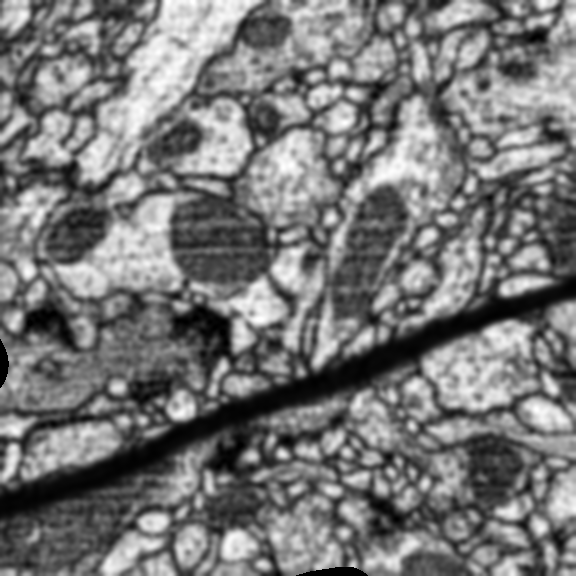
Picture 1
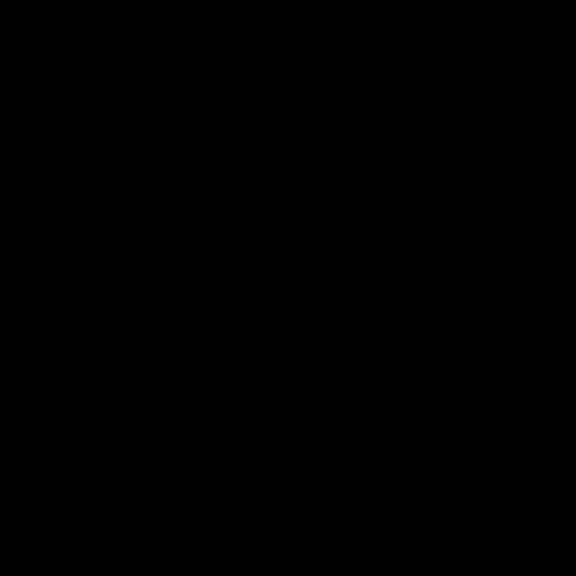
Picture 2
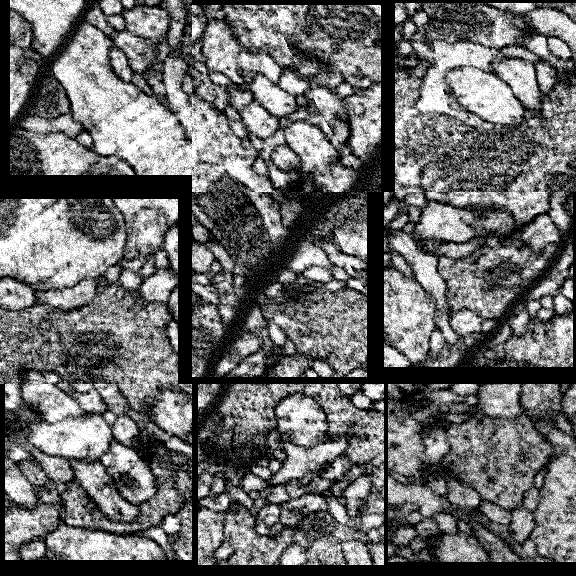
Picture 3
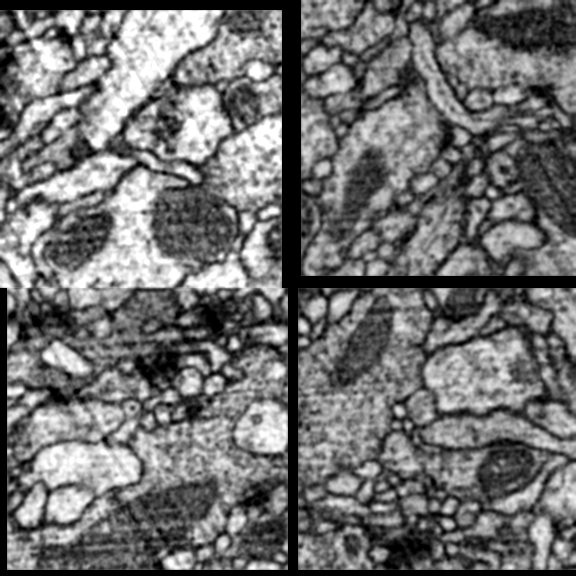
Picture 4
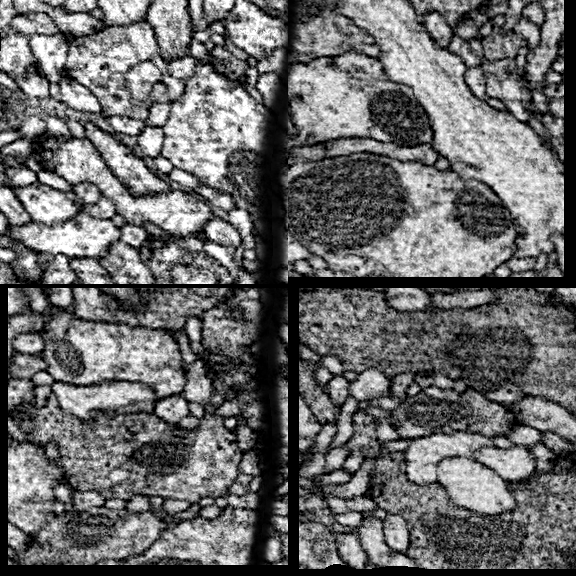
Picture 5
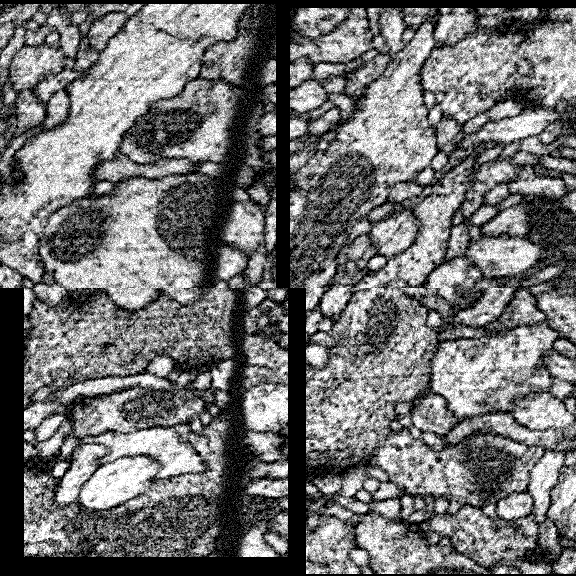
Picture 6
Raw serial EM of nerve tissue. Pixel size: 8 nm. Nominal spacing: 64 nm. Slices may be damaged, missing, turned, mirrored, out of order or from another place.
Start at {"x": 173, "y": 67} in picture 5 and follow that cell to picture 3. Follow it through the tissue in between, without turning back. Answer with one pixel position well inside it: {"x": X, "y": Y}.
{"x": 487, "y": 452}

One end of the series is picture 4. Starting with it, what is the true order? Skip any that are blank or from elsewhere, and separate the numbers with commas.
4, 1, 6, 3, 5

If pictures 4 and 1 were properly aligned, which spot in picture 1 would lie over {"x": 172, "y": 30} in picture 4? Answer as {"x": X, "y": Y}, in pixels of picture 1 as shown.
{"x": 193, "y": 41}

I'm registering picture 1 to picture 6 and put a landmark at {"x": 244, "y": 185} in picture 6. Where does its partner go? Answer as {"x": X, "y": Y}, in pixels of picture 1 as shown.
{"x": 304, "y": 218}

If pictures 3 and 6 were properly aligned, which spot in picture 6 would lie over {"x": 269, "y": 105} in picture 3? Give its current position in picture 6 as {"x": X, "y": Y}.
{"x": 297, "y": 83}

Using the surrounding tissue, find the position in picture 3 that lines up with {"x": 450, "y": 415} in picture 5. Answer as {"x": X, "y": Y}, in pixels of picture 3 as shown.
{"x": 449, "y": 22}

